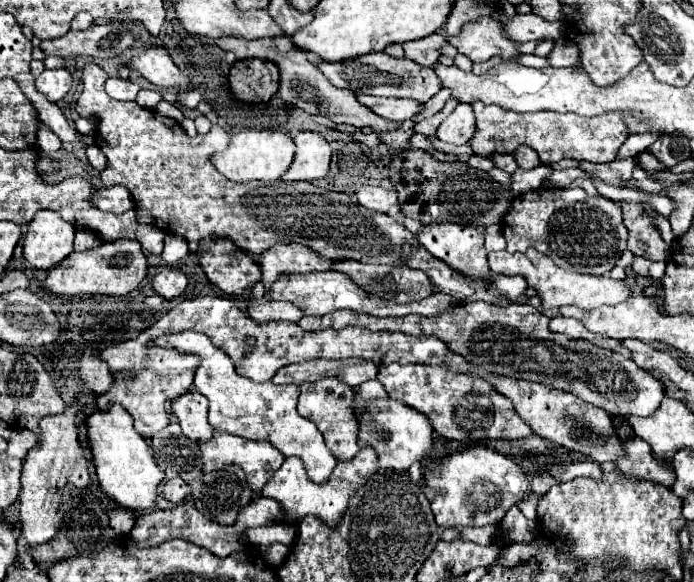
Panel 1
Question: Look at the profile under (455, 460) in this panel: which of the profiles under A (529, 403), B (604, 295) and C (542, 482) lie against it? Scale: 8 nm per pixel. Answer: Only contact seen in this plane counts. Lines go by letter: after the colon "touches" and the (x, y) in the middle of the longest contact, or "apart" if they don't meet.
A: apart
B: apart
C: touches (530, 484)

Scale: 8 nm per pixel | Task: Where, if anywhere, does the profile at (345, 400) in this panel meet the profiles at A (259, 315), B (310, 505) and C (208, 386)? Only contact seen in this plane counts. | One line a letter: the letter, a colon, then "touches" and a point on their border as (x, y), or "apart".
A: apart
B: touches (351, 457)
C: touches (316, 425)

